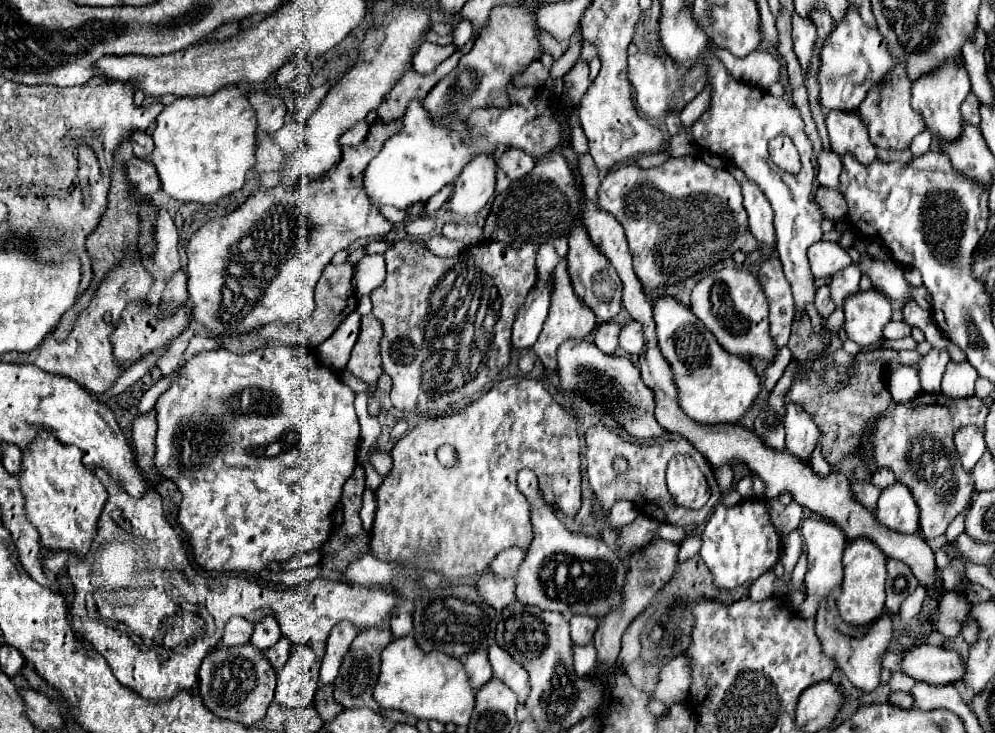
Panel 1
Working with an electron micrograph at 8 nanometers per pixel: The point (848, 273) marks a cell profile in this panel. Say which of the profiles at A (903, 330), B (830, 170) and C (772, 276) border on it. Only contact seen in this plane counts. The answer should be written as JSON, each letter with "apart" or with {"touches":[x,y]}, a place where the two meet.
{"A":"apart","B":"apart","C":"apart"}

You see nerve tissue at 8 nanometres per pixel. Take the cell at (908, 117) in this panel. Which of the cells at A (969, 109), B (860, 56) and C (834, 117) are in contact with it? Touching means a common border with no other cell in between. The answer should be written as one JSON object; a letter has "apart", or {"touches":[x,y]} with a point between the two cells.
{"A":"apart","B":{"touches":[874,84]},"C":{"touches":[867,129]}}

